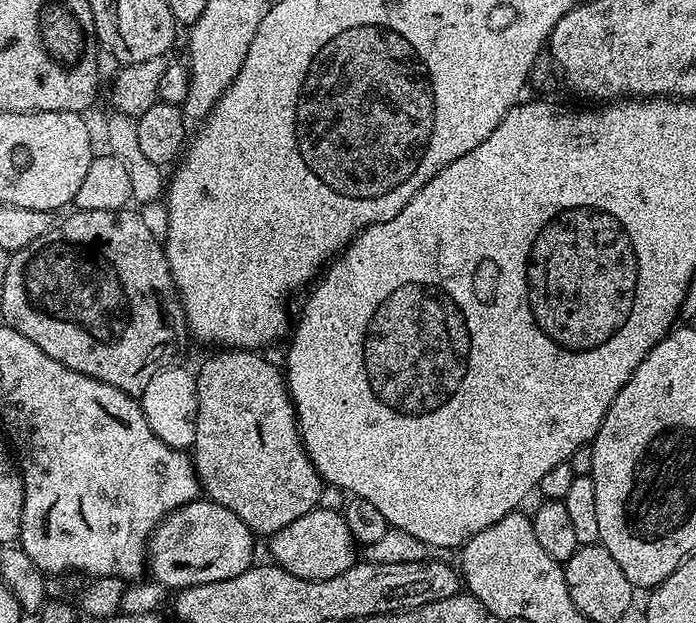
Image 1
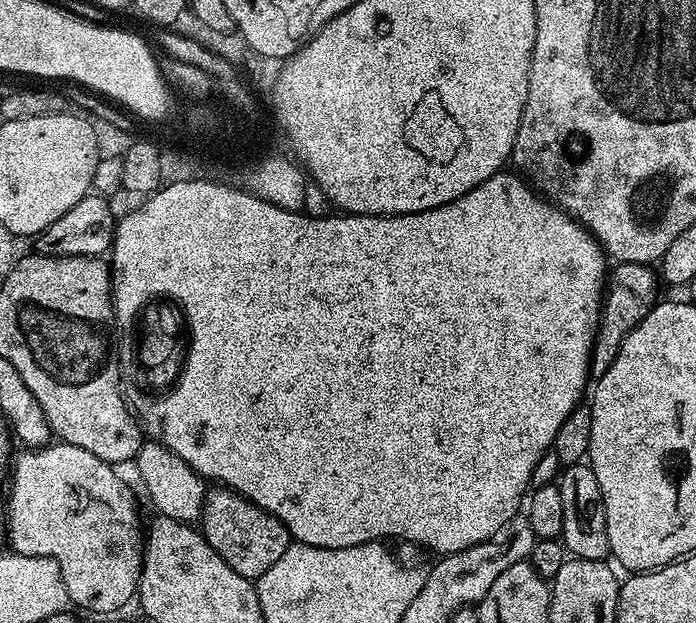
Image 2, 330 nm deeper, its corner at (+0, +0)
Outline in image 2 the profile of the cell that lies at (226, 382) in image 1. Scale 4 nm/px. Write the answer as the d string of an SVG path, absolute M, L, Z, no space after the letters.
M223 486L216 488L207 493L204 497L204 511L200 514L198 521L199 527L204 533L206 542L210 542L210 546L214 546L214 550L223 558L231 568L238 570L238 574L242 574L250 581L255 581L256 576L260 578L267 577L270 566L274 566L274 562L278 562L278 558L282 558L282 554L286 554L289 544L293 543L288 528L276 516L272 516L266 510L262 510L257 504L251 504L245 496L240 496L237 492L231 491Z

